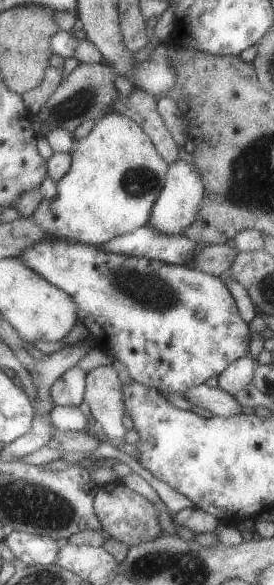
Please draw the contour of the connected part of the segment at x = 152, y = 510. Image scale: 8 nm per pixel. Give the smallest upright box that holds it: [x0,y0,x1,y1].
[94,480,164,547]

